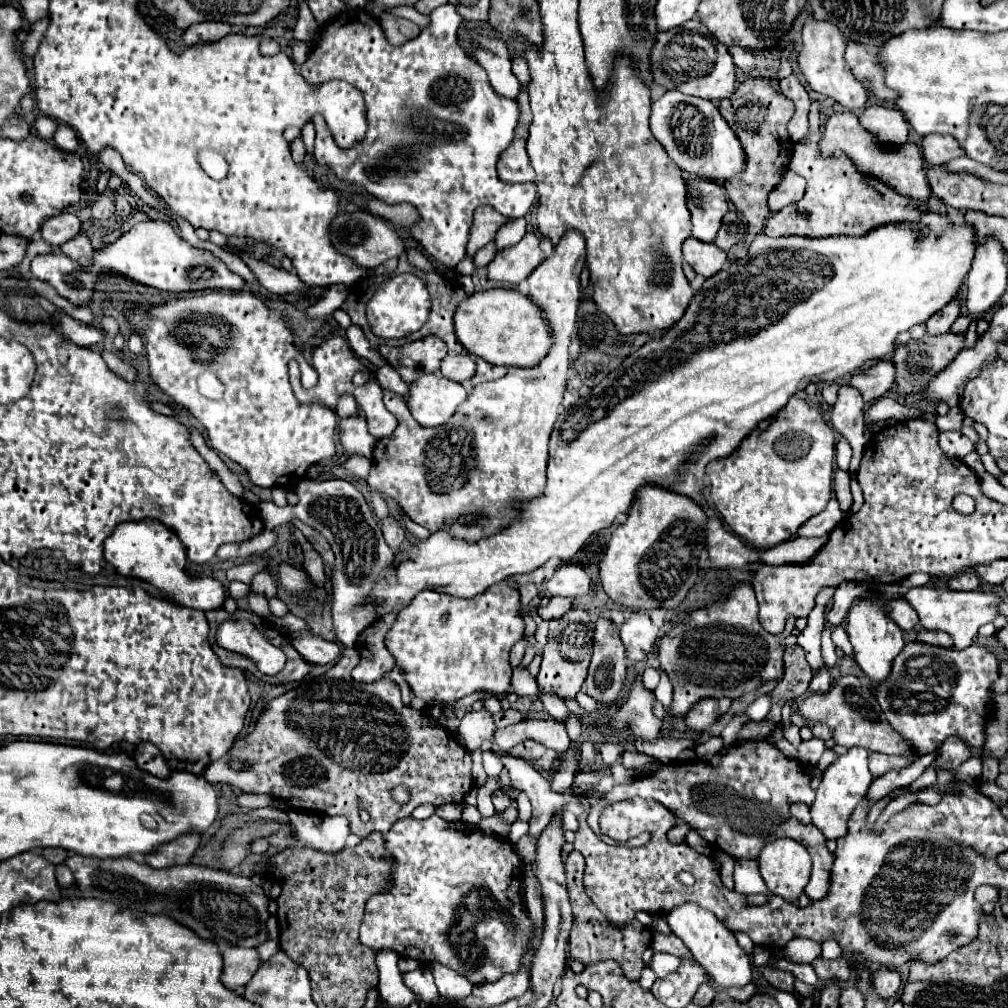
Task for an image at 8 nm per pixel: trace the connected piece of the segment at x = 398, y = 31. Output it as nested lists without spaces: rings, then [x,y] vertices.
[[[389,11],[381,13],[379,25],[391,45],[403,45],[405,41],[413,39],[419,33],[419,27],[413,21],[403,19],[403,17],[395,17]]]

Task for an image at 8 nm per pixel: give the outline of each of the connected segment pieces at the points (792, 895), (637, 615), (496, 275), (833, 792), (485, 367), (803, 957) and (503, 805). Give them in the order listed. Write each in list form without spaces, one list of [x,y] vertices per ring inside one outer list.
[[[777,837],[761,849],[757,861],[767,889],[795,903],[811,875],[811,855],[807,849],[799,841]]]
[[[633,611],[631,617],[621,625],[621,641],[625,645],[627,657],[631,661],[645,661],[655,649],[659,629],[651,623],[649,615],[643,611]]]
[[[529,231],[517,245],[495,253],[487,265],[487,275],[493,281],[507,281],[517,285],[543,261],[543,257],[545,255],[539,247],[539,237]]]
[[[851,747],[845,755],[839,755],[837,761],[831,763],[827,771],[823,773],[823,779],[817,787],[817,799],[811,805],[811,819],[813,819],[813,825],[817,825],[827,839],[837,839],[847,833],[849,815],[861,803],[863,795],[867,793],[873,781],[869,767],[867,767],[867,755],[869,755],[867,749]]]
[[[477,359],[475,363],[477,363],[477,371],[471,377],[471,385],[479,385],[483,381],[495,381],[495,379],[501,379],[507,373],[507,367],[491,365],[491,363],[483,361],[483,359]]]
[[[803,937],[789,941],[783,949],[785,959],[791,963],[811,963],[815,957],[819,957],[819,953],[821,953],[821,945]]]
[[[499,789],[499,791],[495,791],[495,793],[491,795],[493,805],[495,805],[497,811],[503,811],[503,809],[507,809],[511,805],[512,798],[509,797],[508,793],[508,791]]]

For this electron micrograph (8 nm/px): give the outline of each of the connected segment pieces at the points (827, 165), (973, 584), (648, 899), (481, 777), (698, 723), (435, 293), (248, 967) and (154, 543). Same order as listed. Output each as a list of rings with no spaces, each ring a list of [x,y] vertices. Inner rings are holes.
[[[821,133],[809,135],[805,143],[799,143],[793,151],[789,169],[803,175],[807,179],[807,191],[805,197],[797,203],[791,203],[771,215],[765,225],[765,233],[769,237],[781,237],[781,235],[803,235],[803,237],[829,237],[829,235],[865,235],[875,227],[887,225],[887,223],[917,223],[927,213],[937,213],[941,217],[947,217],[947,205],[943,201],[935,201],[935,195],[929,193],[929,197],[923,203],[917,203],[911,197],[905,197],[897,193],[891,185],[863,175],[857,165],[843,155],[841,151],[831,157],[821,157],[819,143]]]
[[[967,571],[967,573],[951,577],[949,587],[955,591],[977,591],[979,589],[979,577],[975,571]]]
[[[577,795],[577,801],[583,809],[579,817],[579,829],[575,833],[575,851],[585,857],[585,891],[591,901],[599,907],[599,911],[615,925],[625,927],[631,919],[637,917],[639,911],[661,915],[669,913],[673,907],[683,903],[697,903],[699,907],[717,915],[719,921],[727,921],[727,913],[731,913],[731,889],[727,889],[721,881],[719,865],[711,855],[697,853],[685,841],[671,843],[667,839],[669,829],[677,825],[677,817],[659,805],[659,801],[651,801],[651,841],[643,847],[635,849],[621,849],[605,845],[593,829],[587,825],[589,808],[596,802],[596,795]],[[679,871],[689,871],[695,877],[695,885],[685,887],[681,885],[675,875]]]
[[[481,749],[473,751],[471,757],[473,757],[473,777],[475,777],[475,781],[487,781],[487,773],[481,765]]]
[[[707,697],[703,701],[697,701],[691,711],[687,713],[687,727],[693,731],[709,731],[713,721],[723,715],[731,705],[731,699],[715,699]]]
[[[411,269],[419,279],[425,281],[429,295],[431,295],[431,313],[421,331],[413,333],[413,339],[421,339],[425,335],[437,335],[443,339],[453,353],[467,353],[463,345],[459,345],[459,339],[455,337],[453,327],[453,315],[461,301],[467,299],[467,293],[461,289],[461,285],[453,279],[439,277],[437,273],[425,273],[421,269]]]
[[[231,947],[223,953],[223,973],[221,981],[227,989],[237,991],[251,981],[255,971],[259,969],[259,955],[255,949]]]
[[[129,521],[119,523],[105,541],[105,561],[109,561],[117,573],[139,577],[157,587],[161,597],[169,597],[181,605],[211,611],[225,603],[224,585],[211,577],[192,577],[185,570],[187,562],[185,547],[179,537],[159,521]]]

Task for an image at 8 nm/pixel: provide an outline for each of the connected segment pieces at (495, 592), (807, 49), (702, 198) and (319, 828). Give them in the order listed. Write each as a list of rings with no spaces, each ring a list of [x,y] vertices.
[[[499,581],[479,597],[459,599],[437,591],[421,591],[409,607],[397,613],[395,625],[385,637],[401,671],[407,673],[411,691],[429,703],[457,701],[465,695],[487,691],[499,697],[511,679],[509,651],[523,637],[525,623],[519,617],[519,591]]]
[[[807,15],[803,23],[803,49],[799,53],[799,67],[803,77],[807,79],[811,89],[829,99],[835,99],[843,109],[857,113],[865,109],[869,95],[865,87],[853,77],[849,65],[843,59],[843,51],[845,51],[843,33],[839,33],[839,29],[829,21],[815,21],[815,17]]]
[[[683,173],[685,179],[697,179],[699,191],[689,187],[689,211],[691,211],[691,223],[693,223],[693,237],[699,241],[713,241],[715,233],[721,227],[721,219],[727,213],[727,197],[721,185],[717,185],[713,179],[695,177],[691,173]]]
[[[289,809],[289,825],[293,829],[293,837],[315,851],[335,855],[343,851],[345,839],[349,835],[349,821],[345,817],[331,815],[315,815],[307,811]]]

